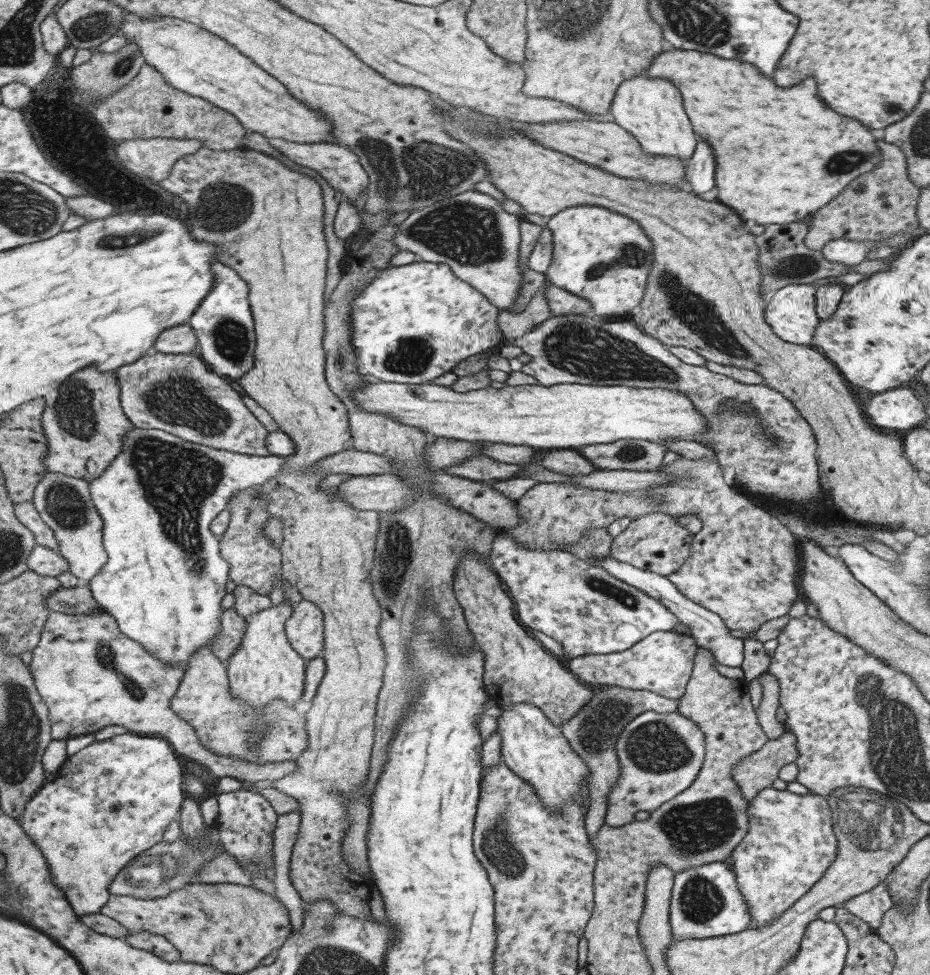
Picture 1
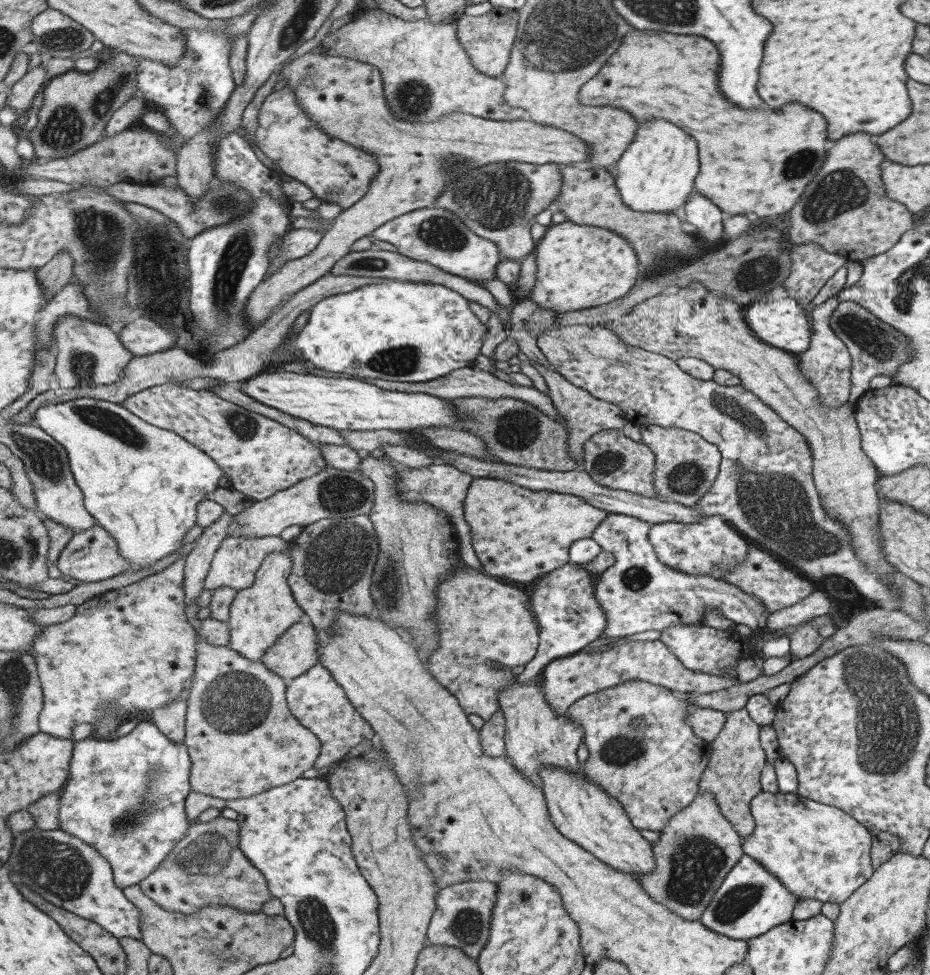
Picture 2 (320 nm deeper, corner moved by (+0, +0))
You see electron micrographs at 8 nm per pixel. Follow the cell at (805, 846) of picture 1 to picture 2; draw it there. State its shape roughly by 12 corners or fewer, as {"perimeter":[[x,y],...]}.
{"perimeter":[[759,791],[741,840],[796,898],[843,902],[872,836],[834,806]]}

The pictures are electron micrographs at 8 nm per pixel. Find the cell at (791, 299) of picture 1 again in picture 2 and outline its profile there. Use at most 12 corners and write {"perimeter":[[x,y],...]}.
{"perimeter":[[785,297],[742,308],[769,346],[792,354],[811,331],[798,301]]}

